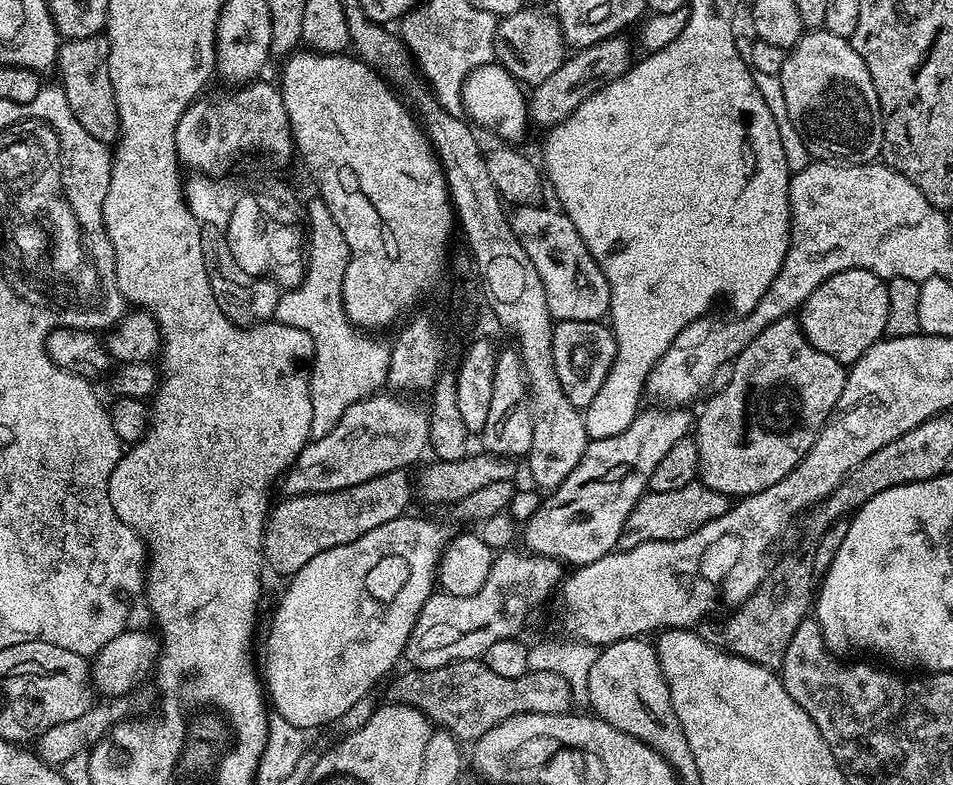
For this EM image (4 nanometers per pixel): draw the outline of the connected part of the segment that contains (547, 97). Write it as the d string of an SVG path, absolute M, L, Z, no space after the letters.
M624 34L608 36L594 46L573 51L562 62L562 66L558 66L558 70L554 70L554 74L546 78L546 82L535 85L527 97L531 123L541 124L541 129L544 130L561 124L582 101L614 82L623 72L627 72L634 62L634 55L632 56L632 44L626 37Z

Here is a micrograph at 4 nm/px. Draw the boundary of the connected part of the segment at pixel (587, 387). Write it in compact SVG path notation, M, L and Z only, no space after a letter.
M557 320L552 326L552 349L554 370L558 370L558 382L562 382L566 398L570 398L576 408L588 408L590 402L594 402L594 394L602 390L602 382L606 382L606 374L610 374L616 361L616 339L611 327L600 320Z

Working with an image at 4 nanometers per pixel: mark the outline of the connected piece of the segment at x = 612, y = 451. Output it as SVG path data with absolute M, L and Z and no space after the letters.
M641 410L636 413L634 422L622 430L622 434L614 434L614 438L602 438L589 443L587 450L582 454L582 462L566 474L566 482L551 489L543 497L541 506L529 520L522 524L522 544L534 556L548 556L568 566L579 566L598 562L606 554L617 551L616 543L622 534L622 526L634 510L640 497L648 492L650 474L654 474L658 462L670 454L674 442L678 442L690 432L690 416L684 410L656 410L660 412L647 412Z

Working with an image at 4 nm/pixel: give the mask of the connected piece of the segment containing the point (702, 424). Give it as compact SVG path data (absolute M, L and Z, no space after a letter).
M795 315L784 316L774 322L774 326L766 326L766 330L762 330L762 334L758 334L758 338L754 338L746 350L736 355L730 382L726 382L724 388L713 391L703 401L705 404L700 417L697 420L695 417L699 483L710 490L718 490L723 496L743 498L766 490L766 486L774 486L774 482L782 482L782 478L786 478L786 474L790 474L790 470L802 462L810 446L814 446L842 395L847 376L845 365L830 358L830 354L822 354L810 346Z

